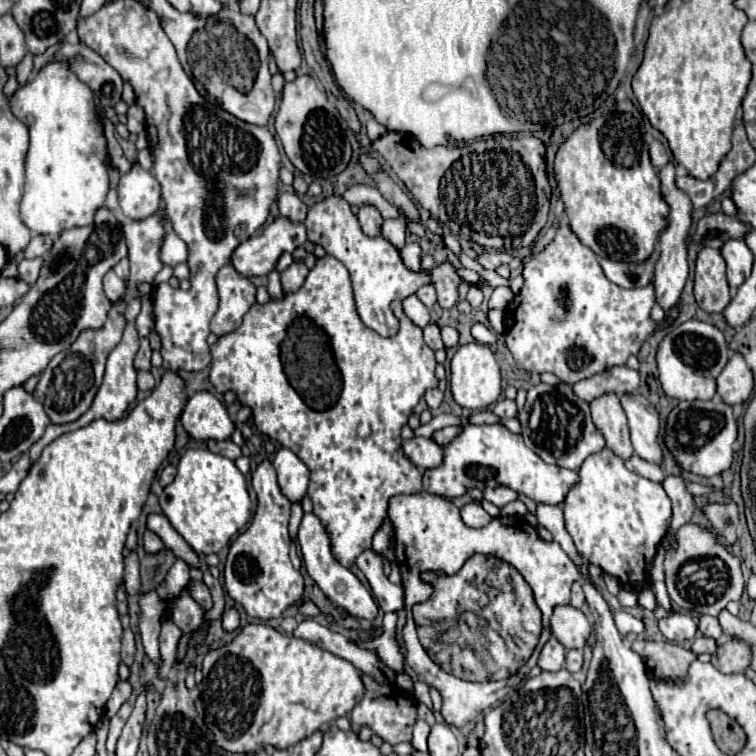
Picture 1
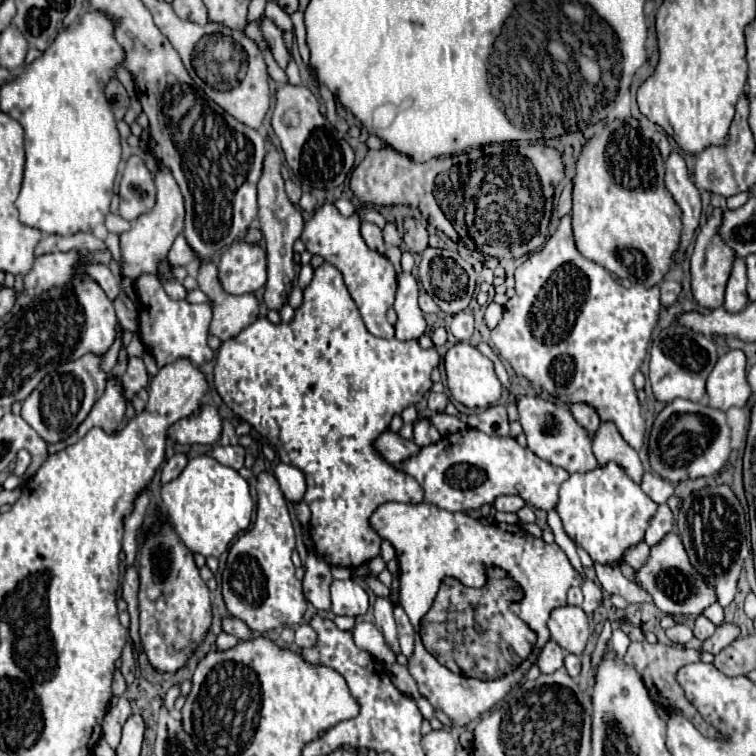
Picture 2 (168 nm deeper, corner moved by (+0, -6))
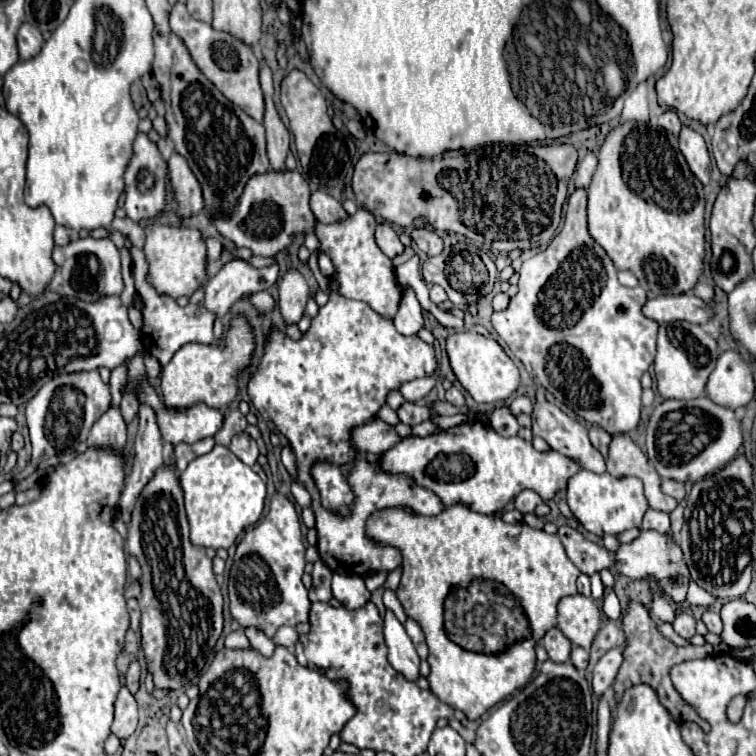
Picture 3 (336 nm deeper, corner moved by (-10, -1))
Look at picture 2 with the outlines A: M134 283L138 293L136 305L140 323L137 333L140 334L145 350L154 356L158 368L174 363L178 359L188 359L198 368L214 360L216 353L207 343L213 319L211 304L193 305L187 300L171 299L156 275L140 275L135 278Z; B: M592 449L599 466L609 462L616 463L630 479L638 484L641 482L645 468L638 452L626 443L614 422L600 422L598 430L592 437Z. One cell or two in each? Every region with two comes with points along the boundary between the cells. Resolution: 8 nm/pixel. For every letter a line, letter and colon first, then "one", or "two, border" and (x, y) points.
A: one
B: one

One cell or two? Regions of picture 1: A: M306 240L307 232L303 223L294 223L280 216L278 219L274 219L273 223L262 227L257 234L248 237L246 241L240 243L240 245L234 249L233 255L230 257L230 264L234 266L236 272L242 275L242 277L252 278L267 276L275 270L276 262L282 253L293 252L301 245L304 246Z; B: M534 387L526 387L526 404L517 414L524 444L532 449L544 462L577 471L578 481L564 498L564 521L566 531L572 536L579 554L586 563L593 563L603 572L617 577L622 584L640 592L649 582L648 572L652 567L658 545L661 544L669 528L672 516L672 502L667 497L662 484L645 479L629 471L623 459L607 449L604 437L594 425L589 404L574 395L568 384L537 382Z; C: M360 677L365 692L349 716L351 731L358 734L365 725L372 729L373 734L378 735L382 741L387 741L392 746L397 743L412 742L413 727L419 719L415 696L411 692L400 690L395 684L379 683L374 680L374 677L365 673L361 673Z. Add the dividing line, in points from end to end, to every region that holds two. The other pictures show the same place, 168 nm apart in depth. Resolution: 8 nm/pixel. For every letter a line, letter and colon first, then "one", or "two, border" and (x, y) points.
A: one
B: two, border (604, 445), (601, 449), (590, 454), (581, 463), (577, 471)
C: one

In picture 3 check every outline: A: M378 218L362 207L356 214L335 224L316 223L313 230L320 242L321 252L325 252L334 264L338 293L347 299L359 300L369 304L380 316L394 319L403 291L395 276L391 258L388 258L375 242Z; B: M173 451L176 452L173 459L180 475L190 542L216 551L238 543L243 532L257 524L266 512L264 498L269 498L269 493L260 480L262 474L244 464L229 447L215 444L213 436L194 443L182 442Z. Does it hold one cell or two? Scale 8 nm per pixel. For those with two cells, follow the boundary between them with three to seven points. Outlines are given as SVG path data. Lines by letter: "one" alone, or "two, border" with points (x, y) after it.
A: one
B: two, border (215, 444), (207, 452), (195, 457), (179, 473)

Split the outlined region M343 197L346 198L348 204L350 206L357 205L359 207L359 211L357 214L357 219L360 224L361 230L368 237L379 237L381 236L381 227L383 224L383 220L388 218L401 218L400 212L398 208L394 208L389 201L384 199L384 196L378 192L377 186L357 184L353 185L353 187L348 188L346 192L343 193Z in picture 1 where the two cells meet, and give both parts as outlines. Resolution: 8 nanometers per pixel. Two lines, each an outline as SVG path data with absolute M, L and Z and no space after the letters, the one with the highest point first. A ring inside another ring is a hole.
M357 184L348 188L343 193L350 206L371 206L376 207L381 213L383 220L388 218L401 218L398 208L394 208L389 201L384 199L384 196L378 192L377 186Z
M360 206L359 209L357 219L364 234L368 237L381 236L383 218L378 209L371 206Z

